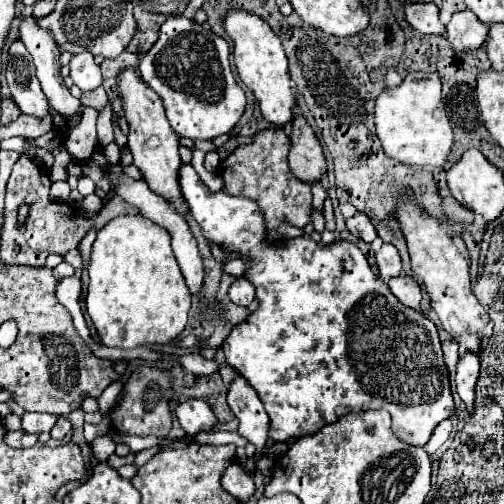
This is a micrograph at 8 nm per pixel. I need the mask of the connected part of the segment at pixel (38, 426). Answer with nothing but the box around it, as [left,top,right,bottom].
[22,411,58,433]

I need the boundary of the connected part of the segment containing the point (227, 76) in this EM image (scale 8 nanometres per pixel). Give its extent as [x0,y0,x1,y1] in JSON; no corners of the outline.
[140,17,246,139]

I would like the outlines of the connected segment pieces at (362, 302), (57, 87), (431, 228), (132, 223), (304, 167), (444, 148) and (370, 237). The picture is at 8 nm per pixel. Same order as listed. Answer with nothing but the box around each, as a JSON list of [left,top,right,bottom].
[[180,165,456,447],[20,15,80,121],[396,201,494,353],[86,215,192,349],[288,115,326,183],[376,73,454,167],[346,211,378,243]]

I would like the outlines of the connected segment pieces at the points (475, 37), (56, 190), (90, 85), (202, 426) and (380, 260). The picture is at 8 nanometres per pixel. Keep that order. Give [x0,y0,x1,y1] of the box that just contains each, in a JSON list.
[[446,9,488,51],[50,181,70,201],[70,51,102,91],[174,399,218,435],[376,243,402,281]]

